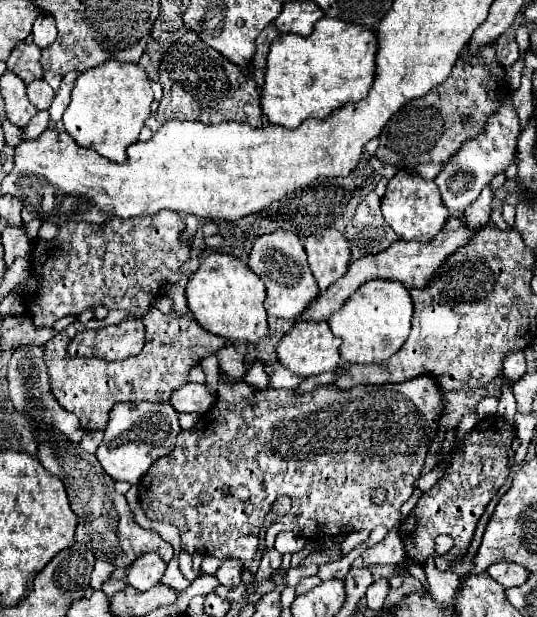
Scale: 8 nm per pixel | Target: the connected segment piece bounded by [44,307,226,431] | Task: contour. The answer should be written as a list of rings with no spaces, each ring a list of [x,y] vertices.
[[[152,307],[146,315],[144,315],[144,325],[146,325],[146,343],[142,347],[142,351],[136,357],[128,357],[124,361],[106,361],[106,359],[98,359],[98,357],[74,357],[70,359],[66,355],[68,343],[74,339],[76,333],[80,333],[82,329],[88,329],[90,325],[82,323],[70,323],[64,331],[60,331],[54,339],[50,339],[50,343],[44,345],[44,359],[48,365],[48,379],[50,379],[50,389],[56,397],[56,401],[60,403],[62,409],[74,413],[80,419],[82,429],[86,431],[104,431],[106,423],[108,423],[108,413],[116,403],[122,401],[152,401],[152,403],[166,403],[172,395],[172,391],[176,391],[178,387],[188,383],[188,371],[196,365],[200,365],[200,361],[208,355],[214,355],[218,349],[226,347],[226,339],[218,337],[218,335],[210,335],[208,331],[204,331],[190,313],[186,315],[178,315],[178,313],[162,313],[160,309]]]

